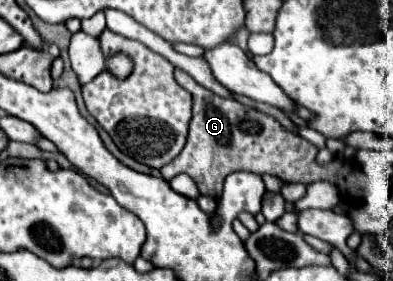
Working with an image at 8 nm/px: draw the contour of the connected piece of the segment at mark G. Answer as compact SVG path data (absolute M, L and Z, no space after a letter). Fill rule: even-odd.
M175 69L175 81L185 87L193 95L193 119L189 125L189 137L179 157L175 157L169 165L161 169L165 181L171 181L175 175L187 173L199 187L199 191L215 201L221 199L223 181L229 173L235 171L251 171L257 175L269 173L279 177L283 183L315 183L315 181L329 181L333 183L343 201L351 207L363 203L363 193L367 189L367 181L363 171L353 167L349 159L333 159L327 165L319 165L315 161L317 147L297 133L285 129L277 119L265 115L257 109L251 109L235 99L225 99L215 95L213 91L199 85L191 75L181 69Z

